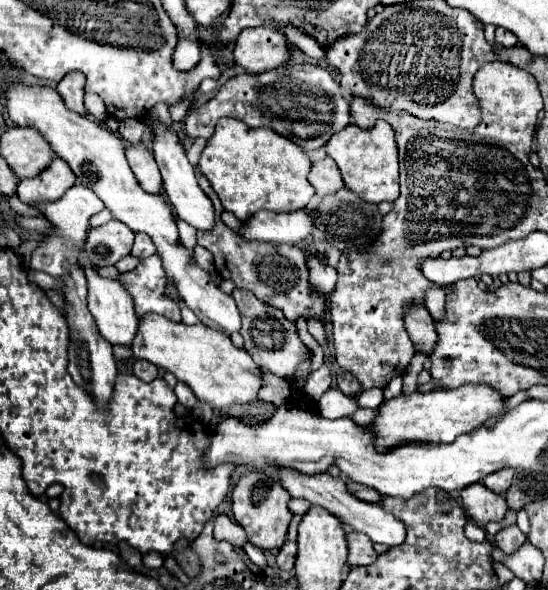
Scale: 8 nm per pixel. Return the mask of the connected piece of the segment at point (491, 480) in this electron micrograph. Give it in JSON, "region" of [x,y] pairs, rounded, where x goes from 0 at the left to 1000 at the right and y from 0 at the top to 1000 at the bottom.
{"region":[[[931,793],[931,797],[916,797],[916,800],[901,800],[898,807],[887,807],[883,814],[880,814],[880,820],[891,827],[891,831],[898,831],[901,837],[920,837],[927,827],[931,827],[931,817],[934,817],[934,807],[938,807],[938,797]]]}

